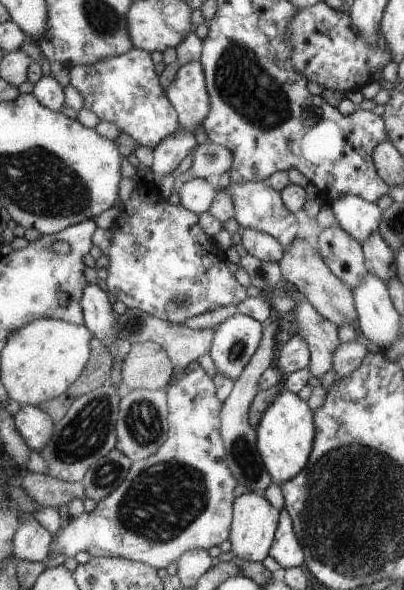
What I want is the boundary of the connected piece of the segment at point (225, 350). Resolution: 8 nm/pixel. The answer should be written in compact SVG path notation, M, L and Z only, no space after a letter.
M234 313L215 329L208 353L216 371L237 379L261 341L263 324L246 314Z

